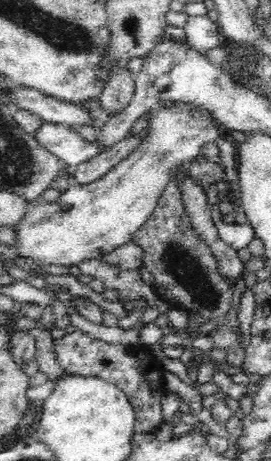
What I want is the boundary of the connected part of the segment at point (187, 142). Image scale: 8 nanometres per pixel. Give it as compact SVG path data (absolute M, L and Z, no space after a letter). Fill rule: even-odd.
M171 103L170 107L158 108L148 117L148 136L135 147L122 161L119 161L108 173L86 185L73 184L62 193L55 203L37 200L28 203L22 218L16 224L18 239L16 251L22 257L34 259L38 265L78 265L89 259L99 259L103 254L114 252L117 247L132 241L134 233L146 223L146 220L158 206L160 197L170 181L170 175L176 166L187 167L197 155L201 154L206 143L215 142L219 137L218 127L206 112L192 108L188 104Z

